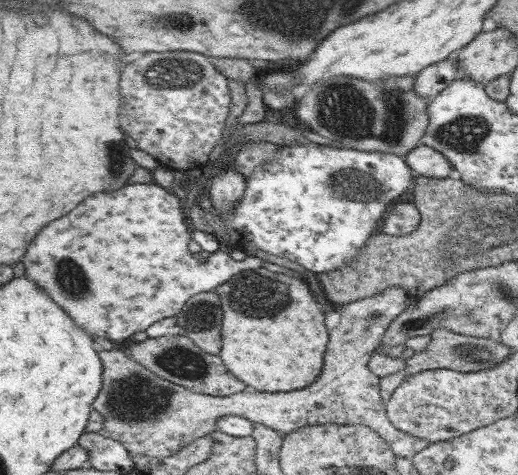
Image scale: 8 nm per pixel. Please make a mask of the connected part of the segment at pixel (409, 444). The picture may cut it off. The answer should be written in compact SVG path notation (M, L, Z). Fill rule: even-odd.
M389 288L357 301L334 305L333 311L340 315L339 324L329 331L317 380L307 388L285 393L247 393L242 390L228 397L195 393L155 376L125 352L100 349L104 375L101 391L92 406L103 420L98 433L117 441L133 455L162 458L181 452L197 437L210 434L217 429L217 421L223 416L244 417L284 434L311 425L361 424L382 435L395 456L411 459L425 449L429 441L402 432L387 421L385 402L379 395L379 380L367 369L366 362L379 345L384 329L412 300L404 289Z

